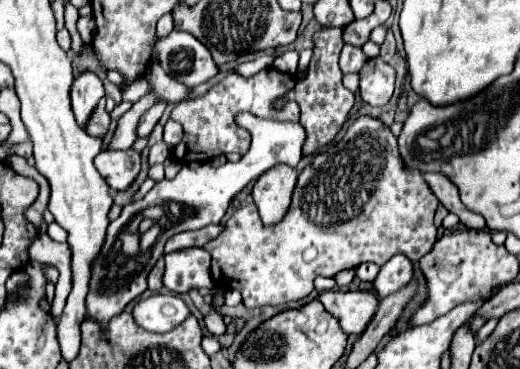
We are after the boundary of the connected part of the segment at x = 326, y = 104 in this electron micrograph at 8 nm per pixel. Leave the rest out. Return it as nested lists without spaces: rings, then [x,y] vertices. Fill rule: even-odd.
[[[321,28],[319,32],[315,32],[313,34],[313,58],[309,64],[309,72],[289,92],[289,98],[295,100],[301,108],[301,124],[307,132],[303,154],[313,154],[321,146],[329,144],[337,136],[341,126],[345,124],[349,110],[355,104],[355,94],[349,92],[341,82],[343,78],[343,72],[339,68],[341,48],[343,48],[341,28]]]

